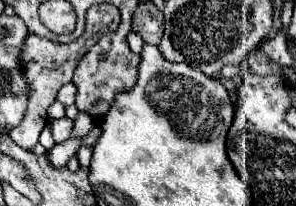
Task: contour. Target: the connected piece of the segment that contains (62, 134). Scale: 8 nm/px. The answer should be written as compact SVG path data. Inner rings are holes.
M60 118L60 120L52 120L50 122L50 128L52 128L52 136L54 136L54 142L60 144L60 142L66 142L72 138L72 126L74 122L70 118Z

